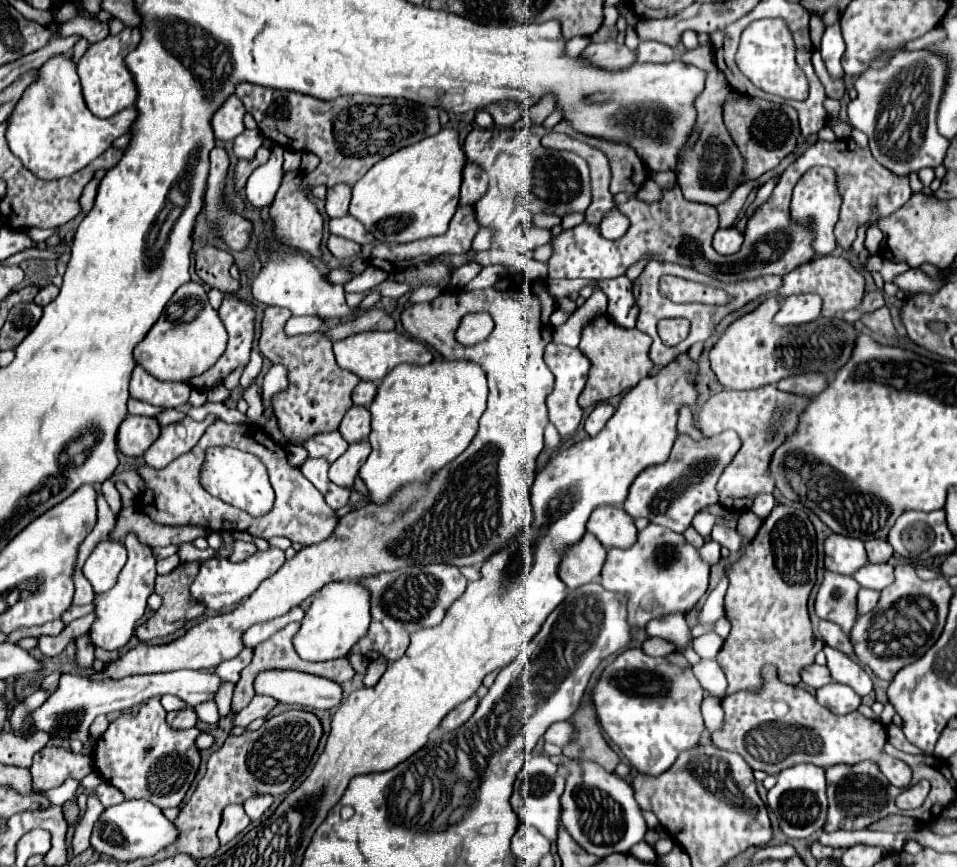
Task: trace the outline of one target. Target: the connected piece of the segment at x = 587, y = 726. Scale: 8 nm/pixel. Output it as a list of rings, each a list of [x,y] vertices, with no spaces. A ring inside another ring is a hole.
[[[591,705],[581,707],[575,717],[571,717],[571,721],[577,725],[577,741],[573,741],[573,745],[567,745],[563,749],[563,755],[575,761],[595,761],[609,773],[615,771],[619,755],[605,743]]]

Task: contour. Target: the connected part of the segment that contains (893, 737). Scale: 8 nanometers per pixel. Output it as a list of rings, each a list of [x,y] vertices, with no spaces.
[[[889,723],[887,725],[887,735],[889,735],[889,743],[893,743],[897,749],[903,749],[905,753],[911,753],[911,755],[919,755],[923,753],[921,749],[917,749],[913,743],[907,741],[905,733],[903,733],[903,727],[895,725],[895,723]]]

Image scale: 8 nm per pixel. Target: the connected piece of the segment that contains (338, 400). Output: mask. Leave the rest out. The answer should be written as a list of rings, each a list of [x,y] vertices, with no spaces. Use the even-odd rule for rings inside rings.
[[[281,307],[265,309],[265,315],[261,321],[259,349],[269,361],[281,363],[289,371],[289,387],[281,393],[275,393],[271,403],[279,419],[279,429],[289,441],[299,445],[301,441],[307,441],[313,435],[331,433],[339,427],[343,415],[353,405],[351,393],[359,383],[359,377],[337,365],[331,343],[325,339],[323,333],[287,337],[283,327],[289,317],[291,313],[287,309],[281,309]]]

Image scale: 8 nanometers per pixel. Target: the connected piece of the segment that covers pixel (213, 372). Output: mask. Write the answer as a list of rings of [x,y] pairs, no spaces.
[[[227,295],[227,297],[223,299],[221,307],[219,307],[219,317],[221,317],[221,321],[223,321],[223,325],[225,325],[225,329],[227,329],[227,333],[229,333],[227,349],[225,349],[225,353],[221,355],[221,359],[219,359],[209,371],[205,371],[203,375],[193,377],[193,379],[189,379],[189,381],[183,381],[185,385],[189,385],[189,387],[193,387],[193,389],[211,391],[217,383],[221,383],[221,381],[223,381],[229,373],[233,373],[237,367],[245,367],[245,365],[249,363],[249,353],[251,353],[253,339],[255,339],[255,309],[253,309],[249,303],[245,303],[245,301],[237,299],[237,297]]]

